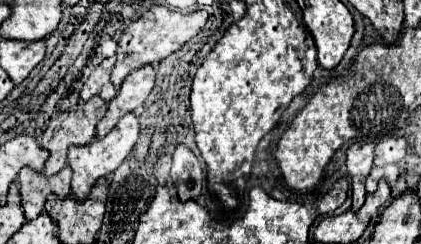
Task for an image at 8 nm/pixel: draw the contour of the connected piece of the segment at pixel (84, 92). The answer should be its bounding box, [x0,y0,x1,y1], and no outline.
[81,57,117,101]

